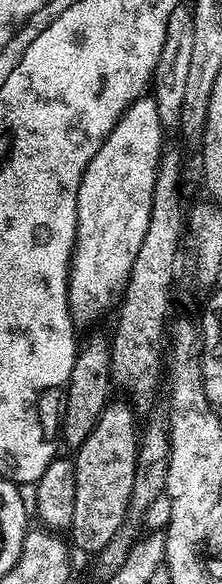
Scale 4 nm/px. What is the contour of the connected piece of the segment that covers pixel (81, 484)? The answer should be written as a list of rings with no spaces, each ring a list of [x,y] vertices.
[[[110,403],[102,411],[94,431],[90,431],[90,439],[75,450],[74,464],[76,482],[74,483],[74,519],[70,536],[71,544],[84,553],[99,553],[110,539],[114,539],[114,531],[122,527],[124,516],[130,503],[130,491],[134,487],[134,467],[136,466],[136,447],[138,444],[138,428],[135,414],[125,404]]]

